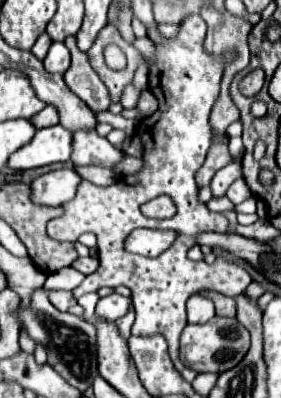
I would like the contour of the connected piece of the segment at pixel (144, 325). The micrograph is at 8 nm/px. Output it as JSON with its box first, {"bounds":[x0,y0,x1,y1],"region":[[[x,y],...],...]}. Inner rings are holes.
{"bounds":[48,16,252,382],"region":[[[190,16],[180,24],[178,38],[170,40],[170,46],[166,48],[158,48],[156,58],[148,62],[150,90],[158,98],[160,106],[152,116],[144,118],[136,130],[144,144],[144,168],[138,174],[126,176],[106,188],[94,186],[92,182],[84,180],[78,186],[76,196],[70,202],[62,204],[64,214],[48,222],[48,236],[58,242],[76,242],[84,232],[92,232],[98,238],[100,266],[94,274],[86,276],[84,282],[72,292],[74,298],[80,298],[88,292],[96,292],[102,286],[128,286],[132,290],[136,308],[132,334],[162,334],[170,344],[170,358],[186,382],[194,380],[194,370],[186,368],[178,358],[180,334],[188,324],[186,306],[182,306],[182,300],[178,302],[178,292],[184,300],[202,290],[236,296],[244,292],[246,286],[252,282],[250,274],[238,262],[228,260],[224,256],[218,256],[214,264],[206,264],[204,260],[194,262],[186,256],[186,252],[194,246],[194,238],[198,234],[228,230],[228,220],[222,214],[210,212],[204,204],[198,202],[198,188],[194,176],[212,148],[214,130],[210,126],[210,112],[218,100],[224,66],[236,58],[236,52],[230,50],[224,54],[210,54],[204,48],[204,38],[204,20],[198,16]],[[150,120],[158,122],[150,128]],[[158,194],[168,194],[174,204],[178,204],[178,212],[174,214],[174,218],[152,220],[142,216],[140,206],[144,204],[144,198],[156,198]],[[134,228],[176,230],[178,240],[158,258],[126,254],[124,240]]]}

